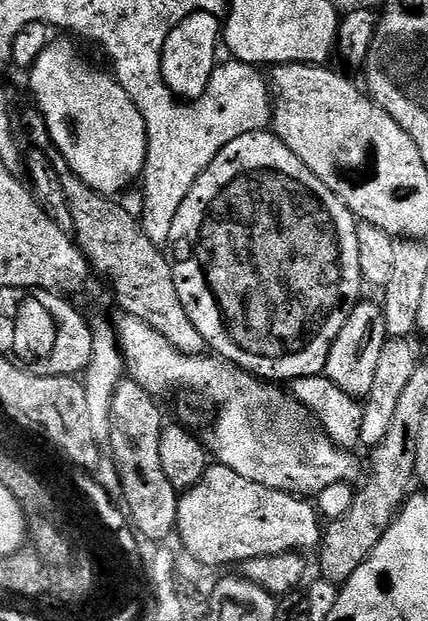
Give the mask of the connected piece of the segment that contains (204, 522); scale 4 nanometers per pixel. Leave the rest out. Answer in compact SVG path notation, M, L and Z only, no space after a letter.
M208 466L202 481L198 481L198 485L194 485L189 491L183 492L179 501L175 534L180 537L184 550L188 551L191 557L196 557L198 561L215 569L222 569L227 563L242 565L247 559L281 555L287 551L315 552L322 538L321 516L307 498L270 489L254 481L246 481L246 477L238 477L238 473L234 473L234 469L229 467Z

